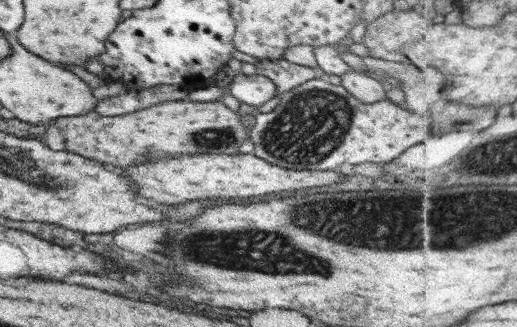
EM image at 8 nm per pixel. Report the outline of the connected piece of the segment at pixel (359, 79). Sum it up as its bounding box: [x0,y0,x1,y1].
[341,71,391,104]

